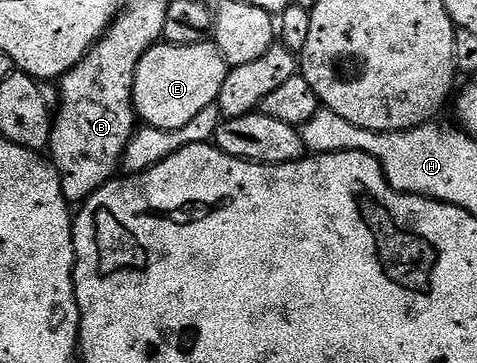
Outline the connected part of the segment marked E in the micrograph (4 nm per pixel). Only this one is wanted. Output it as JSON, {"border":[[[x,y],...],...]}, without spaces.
{"border":[[[158,42],[143,54],[137,65],[133,81],[136,116],[148,127],[181,129],[189,125],[201,109],[216,106],[228,70],[227,58],[214,42],[193,45]]]}

